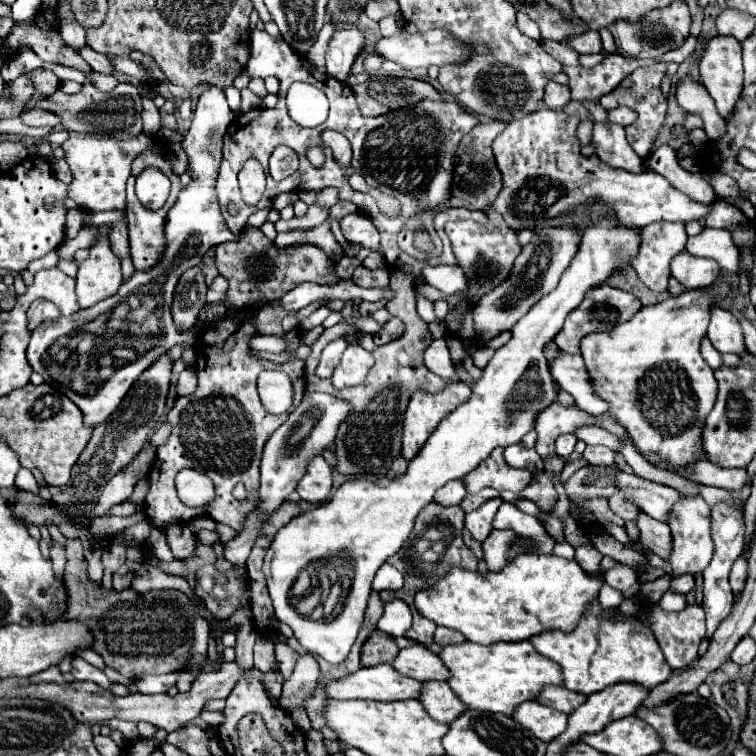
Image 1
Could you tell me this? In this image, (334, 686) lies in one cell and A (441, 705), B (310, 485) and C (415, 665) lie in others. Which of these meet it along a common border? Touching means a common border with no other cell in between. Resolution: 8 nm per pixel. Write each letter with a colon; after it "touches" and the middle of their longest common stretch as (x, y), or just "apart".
A: touches (419, 691)
B: apart
C: touches (404, 674)

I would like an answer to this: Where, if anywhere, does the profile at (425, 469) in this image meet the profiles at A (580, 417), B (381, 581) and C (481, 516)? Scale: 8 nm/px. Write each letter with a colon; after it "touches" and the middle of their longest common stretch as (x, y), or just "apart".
A: touches (541, 411)
B: touches (374, 575)
C: apart

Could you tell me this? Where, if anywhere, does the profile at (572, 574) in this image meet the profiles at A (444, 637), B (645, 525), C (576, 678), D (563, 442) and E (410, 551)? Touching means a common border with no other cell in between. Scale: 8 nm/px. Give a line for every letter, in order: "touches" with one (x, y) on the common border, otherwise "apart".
A: touches (452, 629)
B: apart
C: touches (561, 629)
D: apart
E: touches (434, 585)

